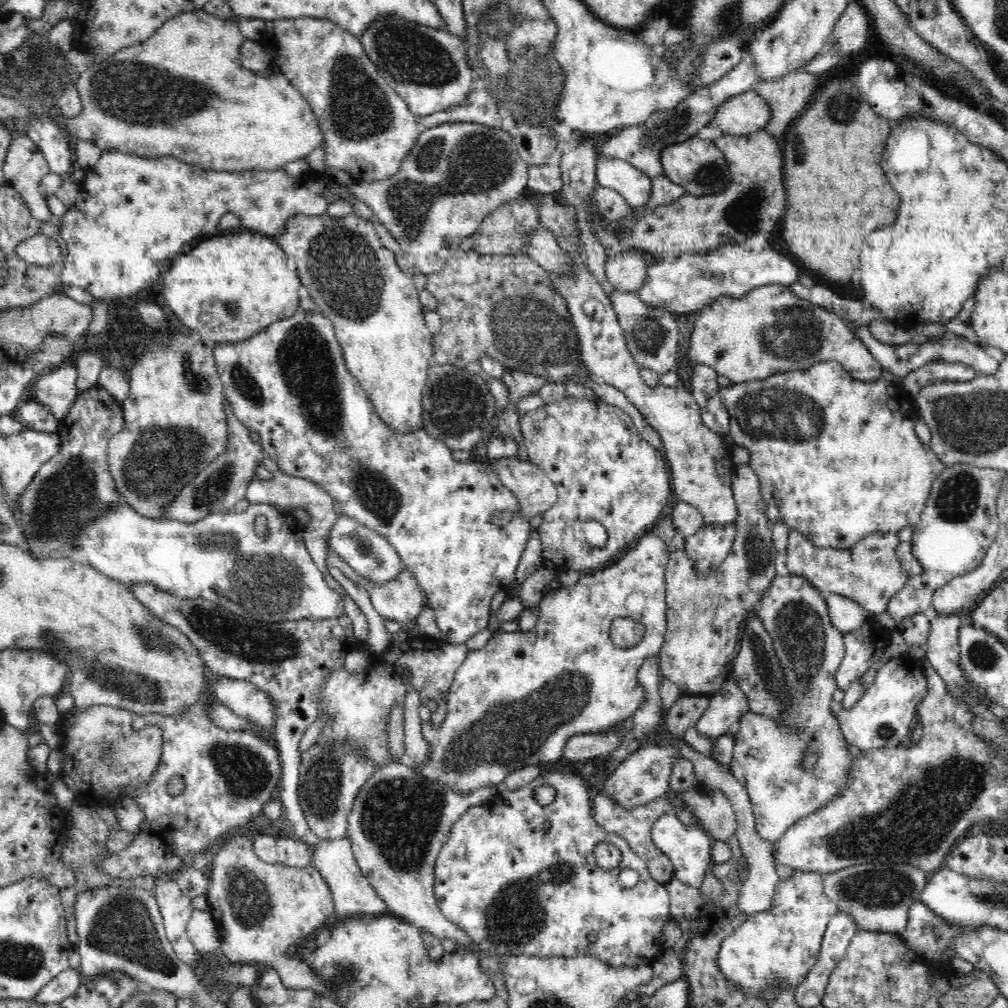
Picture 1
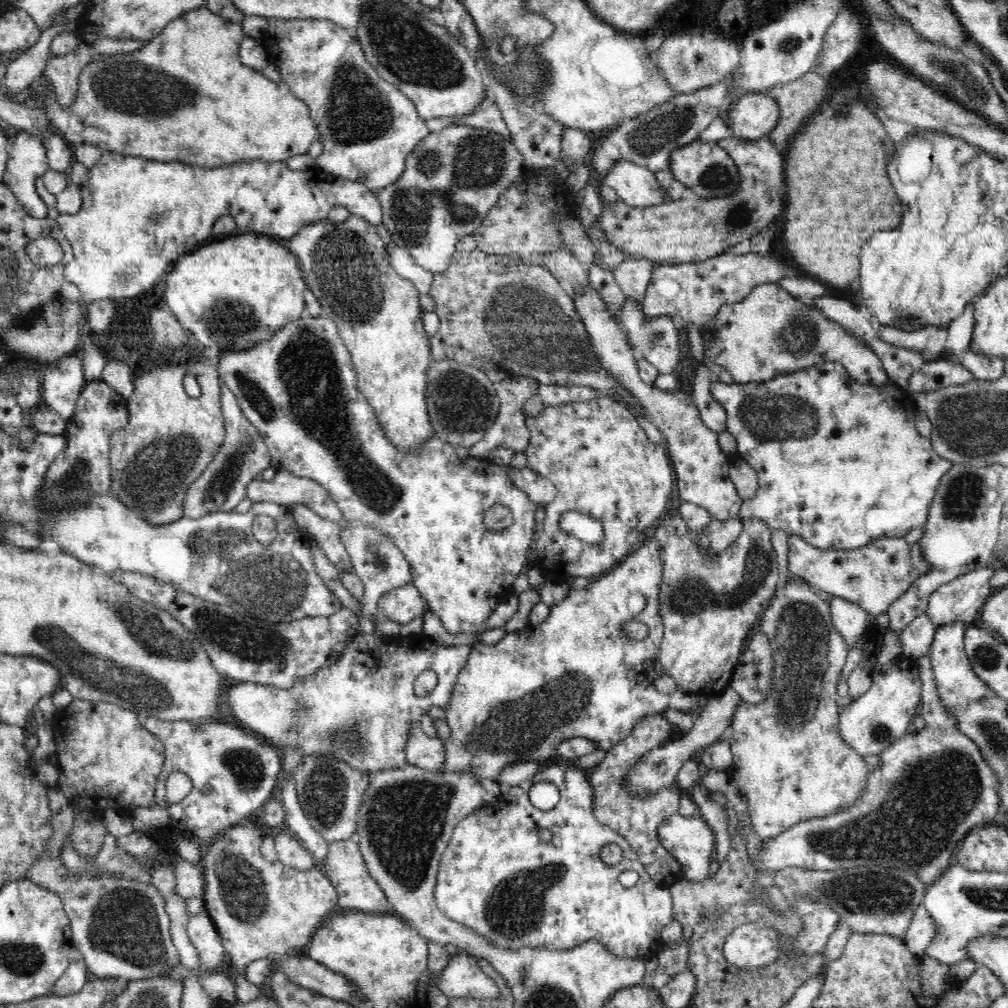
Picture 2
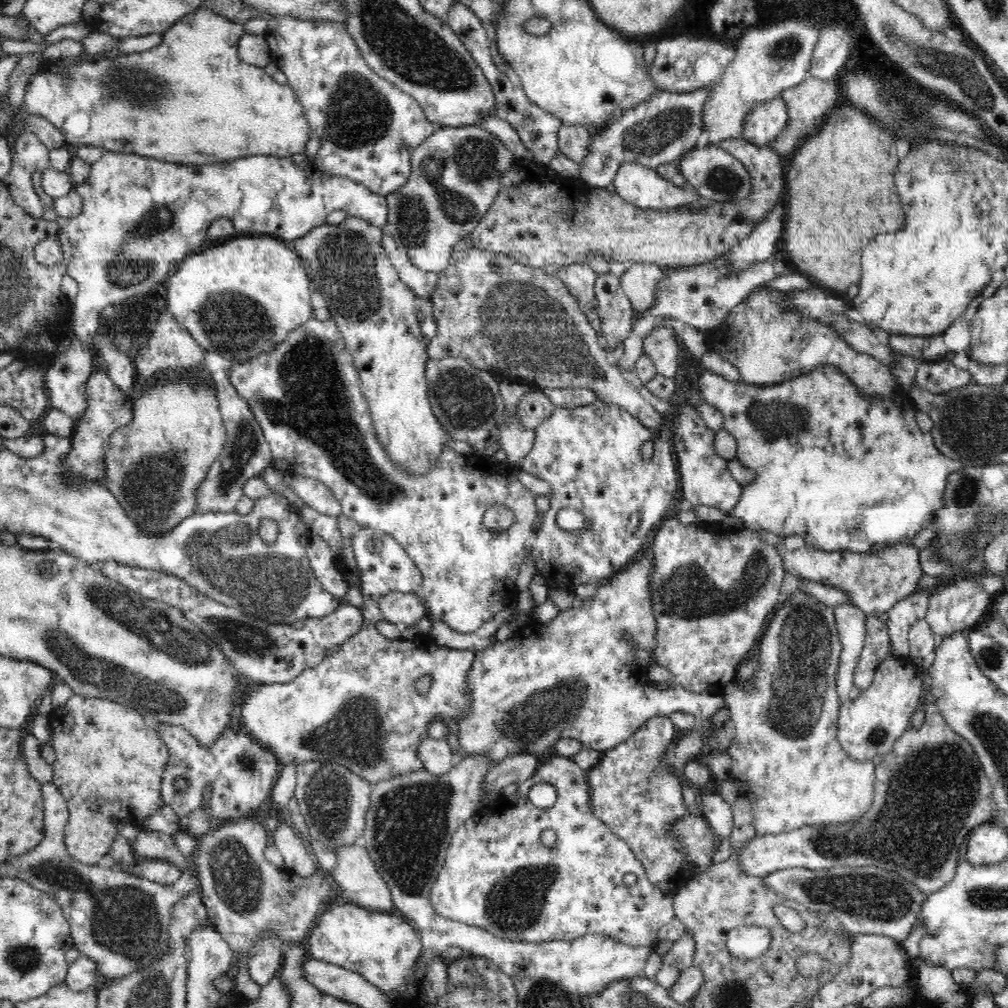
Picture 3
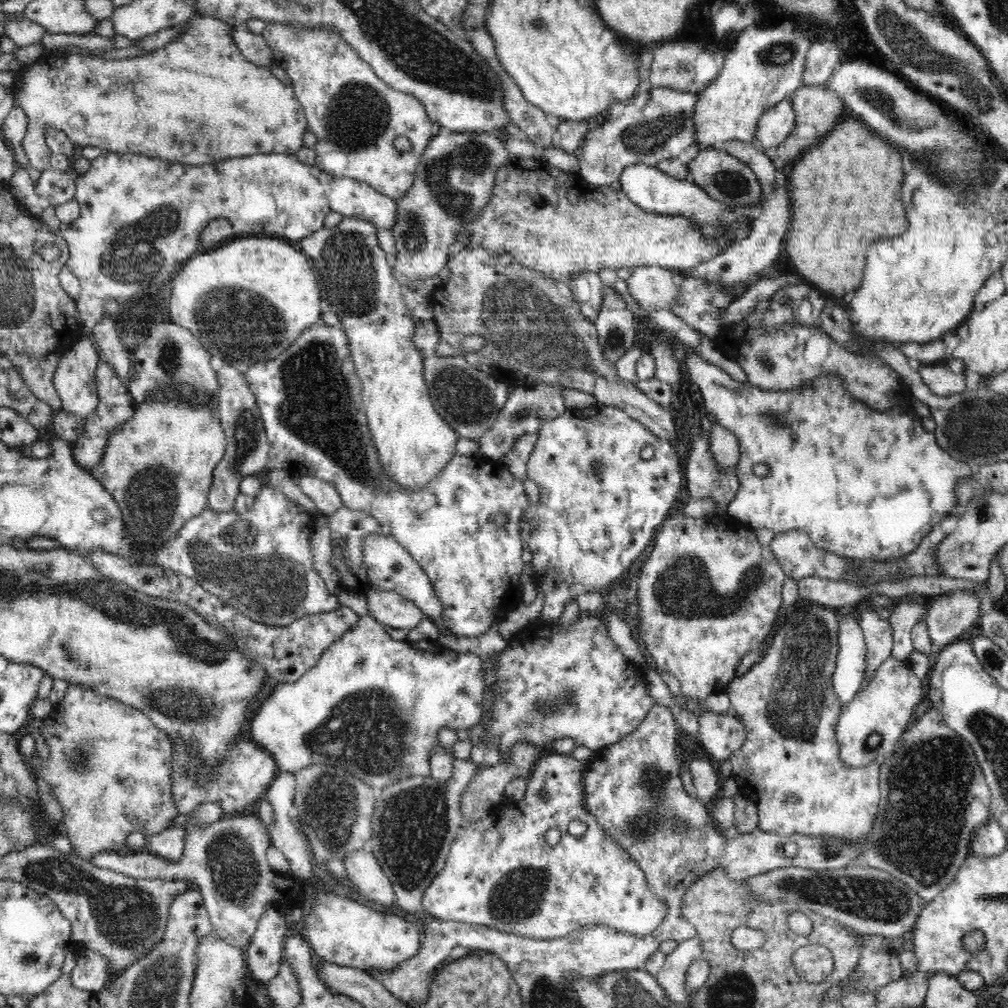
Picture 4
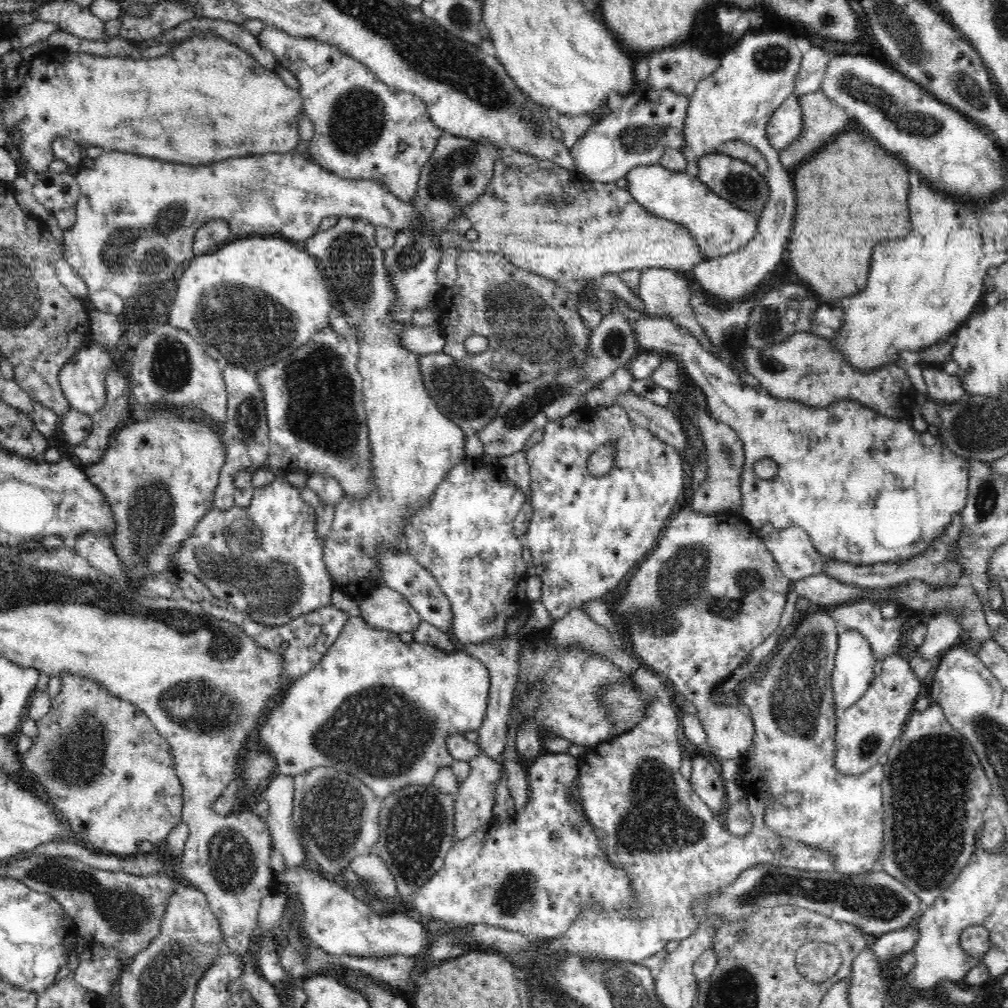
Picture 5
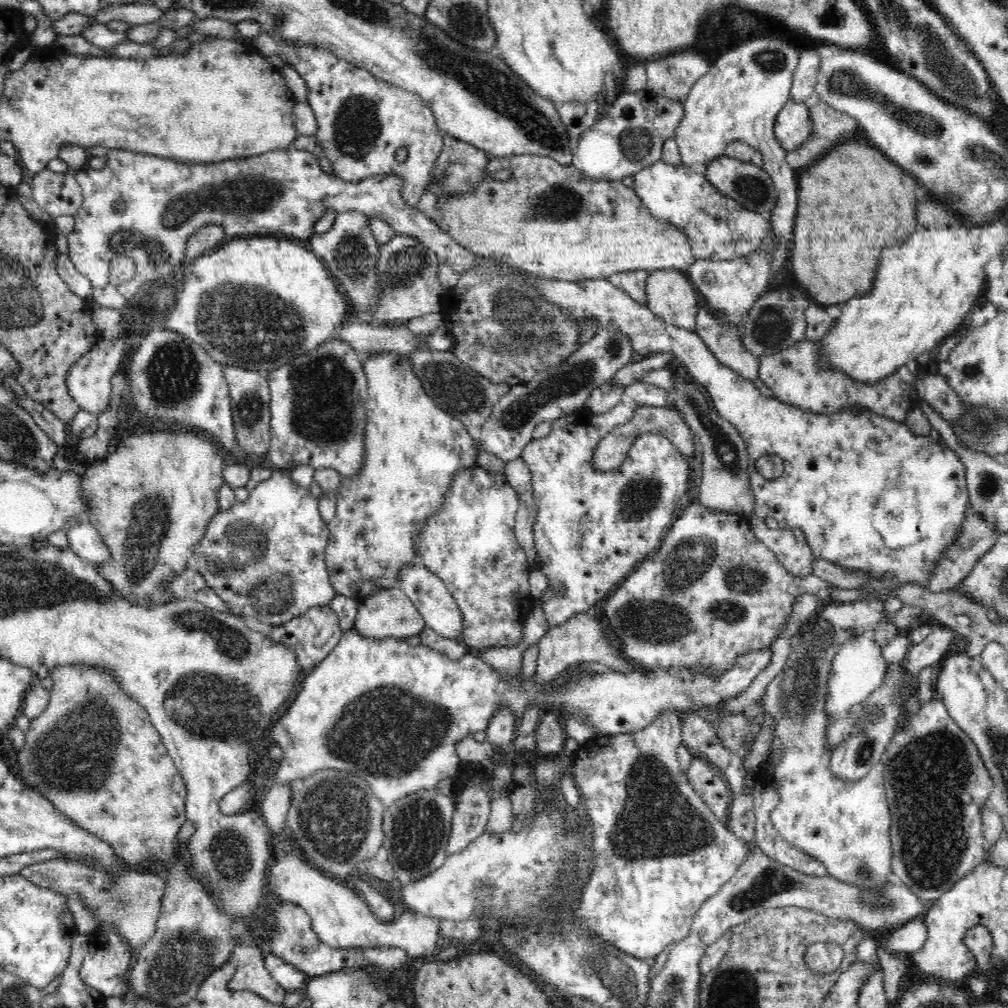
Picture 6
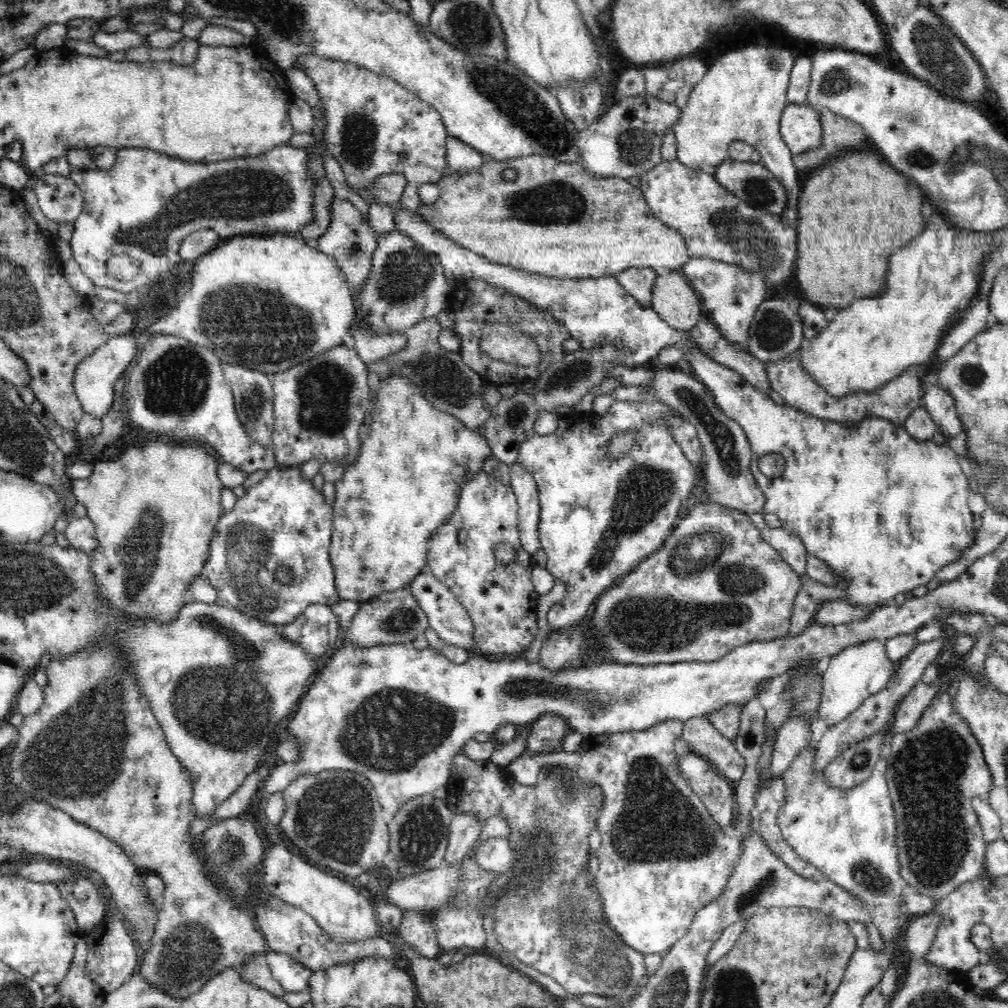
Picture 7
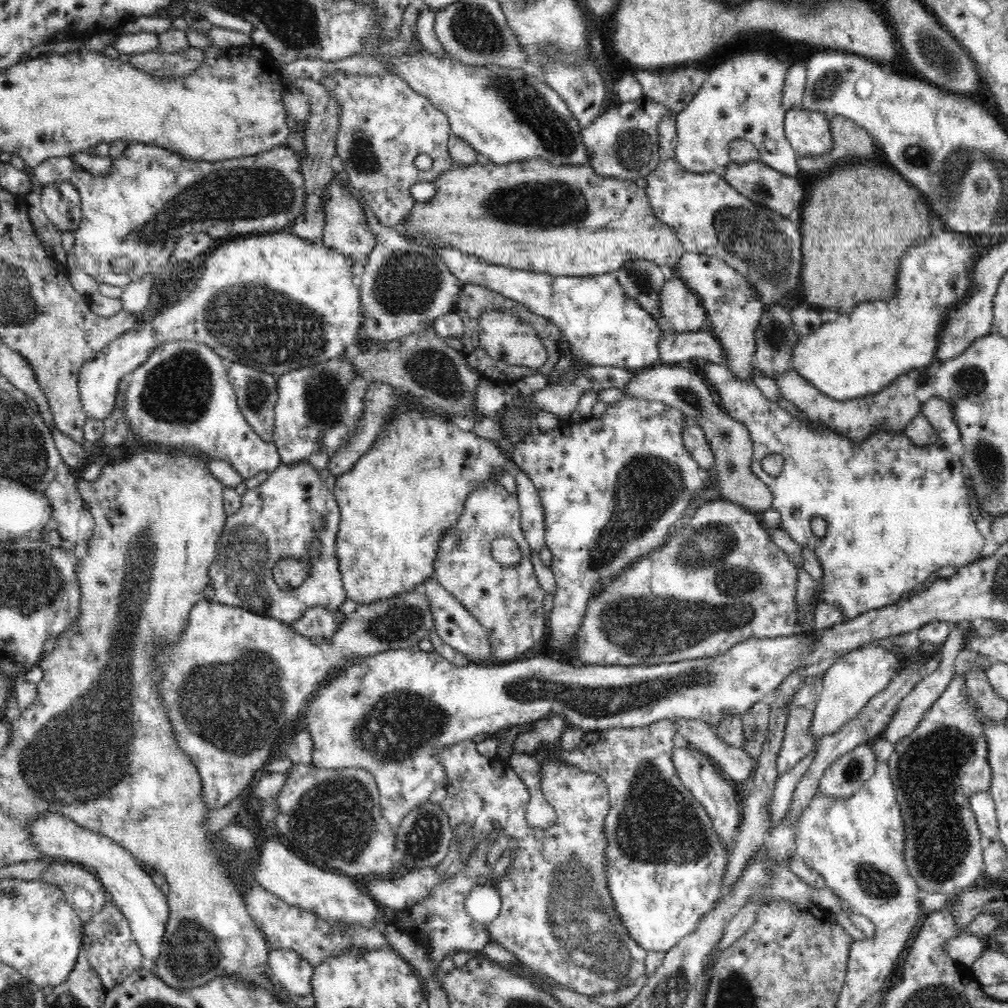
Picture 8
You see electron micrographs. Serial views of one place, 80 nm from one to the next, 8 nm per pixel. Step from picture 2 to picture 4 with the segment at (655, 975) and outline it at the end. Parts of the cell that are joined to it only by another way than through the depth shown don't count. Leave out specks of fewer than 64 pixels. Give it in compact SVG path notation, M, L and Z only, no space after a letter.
M697 936L678 942L674 951L667 954L665 963L656 977L666 997L684 1007L691 1007L694 999L694 992L685 987L685 974L694 961L700 960L702 947L701 938Z

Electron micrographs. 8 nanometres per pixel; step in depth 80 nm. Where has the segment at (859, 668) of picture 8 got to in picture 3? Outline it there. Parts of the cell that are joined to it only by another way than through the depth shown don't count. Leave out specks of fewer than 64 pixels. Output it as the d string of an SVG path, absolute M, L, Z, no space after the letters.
M853 604L836 606L833 610L842 641L841 666L836 678L836 690L840 701L844 702L848 700L848 694L854 688L856 668L860 662L862 649L865 648L867 615Z

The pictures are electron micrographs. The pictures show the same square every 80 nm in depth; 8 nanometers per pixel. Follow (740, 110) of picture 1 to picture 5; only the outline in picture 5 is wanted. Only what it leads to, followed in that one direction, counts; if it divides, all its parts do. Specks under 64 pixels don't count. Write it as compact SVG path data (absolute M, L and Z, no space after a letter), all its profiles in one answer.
M796 95L786 99L776 110L774 116L770 118L766 136L770 146L781 151L794 140L802 132L802 109L799 105L799 98Z

